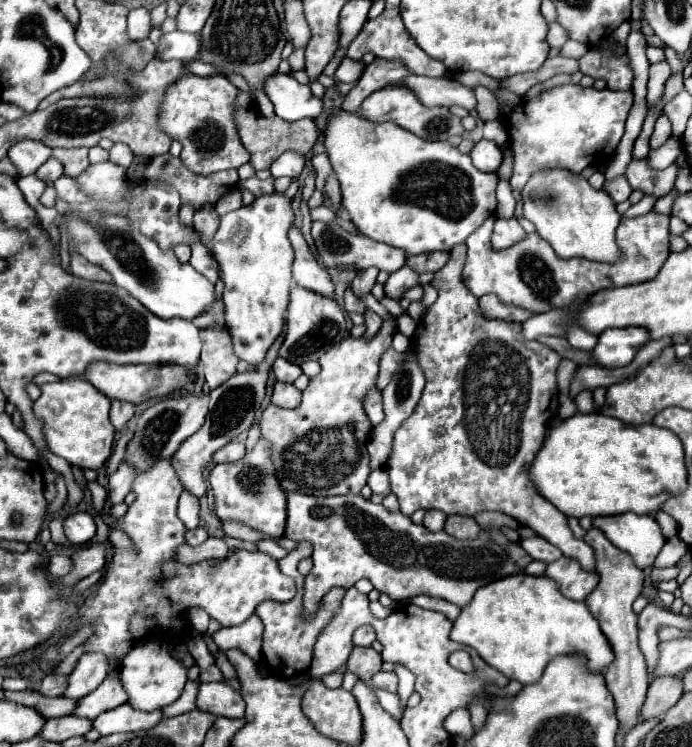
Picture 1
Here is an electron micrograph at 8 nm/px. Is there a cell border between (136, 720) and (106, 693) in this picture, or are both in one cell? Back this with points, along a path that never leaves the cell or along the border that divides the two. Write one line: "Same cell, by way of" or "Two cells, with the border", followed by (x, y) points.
Two cells, with the border (93, 720), (100, 713), (128, 702)

